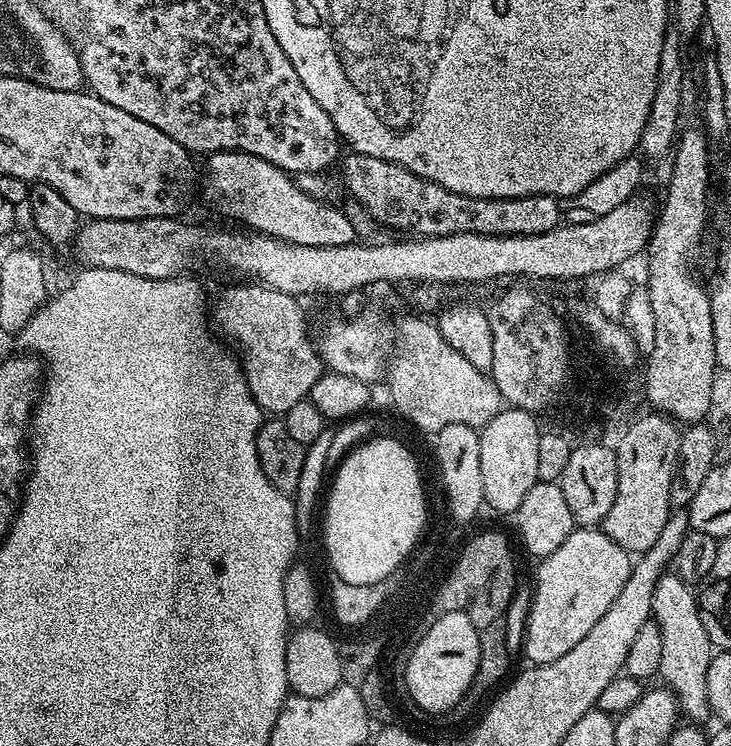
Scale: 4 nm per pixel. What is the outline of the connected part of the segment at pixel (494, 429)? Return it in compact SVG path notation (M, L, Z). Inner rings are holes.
M508 406L490 418L486 427L479 429L478 462L482 462L484 502L489 509L492 507L504 516L516 513L530 486L538 483L538 438L542 428L536 425L536 420L533 413Z

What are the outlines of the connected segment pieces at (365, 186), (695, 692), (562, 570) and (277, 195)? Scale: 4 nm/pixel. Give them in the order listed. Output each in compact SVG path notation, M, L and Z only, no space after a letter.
M349 151L344 160L344 184L348 187L351 199L363 206L364 211L372 217L377 225L385 224L388 228L409 228L409 233L420 238L430 236L457 236L463 232L473 232L479 236L534 236L548 232L552 228L561 227L561 201L554 196L519 196L509 200L490 200L474 198L466 194L458 194L438 186L434 182L424 180L418 174L398 166L394 162L386 162L382 158L374 158L370 154Z
M666 574L658 582L652 615L660 626L662 634L662 662L658 673L659 679L669 692L676 696L681 713L689 716L689 721L704 722L709 719L708 691L706 690L706 674L710 674L710 662L714 655L714 645L706 634L706 626L702 626L700 606L693 590L676 574Z
M577 527L570 538L566 538L566 542L554 550L554 554L543 557L539 564L540 569L536 572L536 597L532 600L528 633L524 636L524 652L532 659L529 661L533 665L549 664L562 658L566 650L574 650L574 646L578 646L578 642L590 634L590 626L594 626L594 622L606 614L614 598L618 598L632 569L629 553L624 552L622 546L614 543L604 531L593 530L591 527Z
M225 150L211 153L208 160L208 186L213 200L224 213L252 226L253 231L311 248L341 248L355 243L356 227L343 209L328 206L301 191L287 173L265 159L247 152Z

